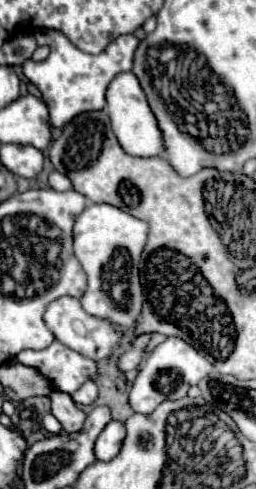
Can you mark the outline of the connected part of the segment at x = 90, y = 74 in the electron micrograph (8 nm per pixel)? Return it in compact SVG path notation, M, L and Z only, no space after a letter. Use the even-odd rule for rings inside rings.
M37 30L35 32L37 44L47 44L51 48L51 54L43 62L25 62L23 74L29 82L33 82L41 90L41 98L49 108L49 122L53 128L65 128L75 116L83 112L103 110L107 100L105 92L111 80L121 74L129 72L133 68L133 56L139 46L139 38L135 34L123 34L117 36L101 54L93 56L83 50L79 50L63 32L59 30Z

